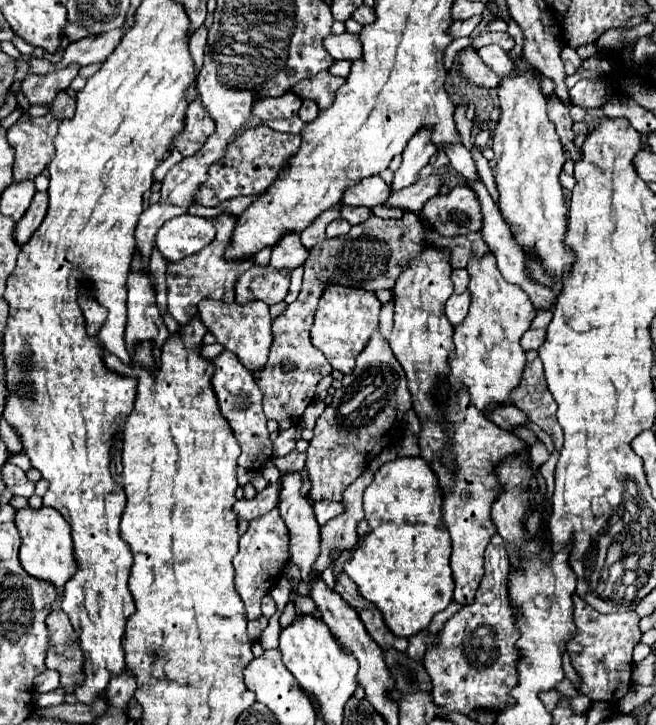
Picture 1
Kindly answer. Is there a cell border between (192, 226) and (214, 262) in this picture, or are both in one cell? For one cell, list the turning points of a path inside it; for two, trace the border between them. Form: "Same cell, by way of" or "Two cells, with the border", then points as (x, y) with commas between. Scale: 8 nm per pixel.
Two cells, with the border (169, 262), (178, 262), (187, 256), (197, 254), (197, 252), (204, 250), (213, 242), (216, 236), (216, 228), (211, 219)

